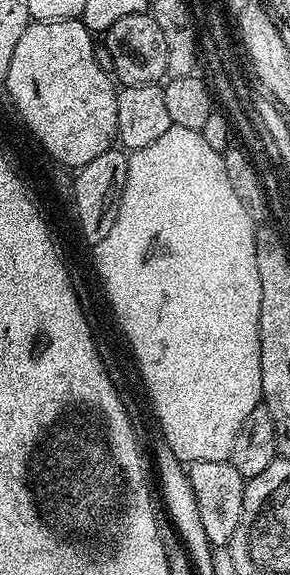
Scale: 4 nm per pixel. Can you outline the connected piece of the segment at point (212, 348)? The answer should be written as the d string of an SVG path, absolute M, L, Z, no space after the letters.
M172 126L169 132L165 132L157 140L153 140L153 144L147 145L146 148L134 151L127 160L127 175L125 176L125 188L123 189L123 199L119 205L117 212L117 220L113 224L113 228L109 228L105 240L101 240L99 247L99 264L103 270L103 276L107 278L108 290L111 292L111 298L114 298L113 305L123 321L123 325L119 328L122 337L131 335L131 341L134 342L135 350L138 350L139 361L142 362L143 372L150 382L150 389L145 393L149 399L150 409L157 408L159 414L162 414L164 429L161 432L162 441L166 442L169 448L173 450L177 457L184 464L200 462L201 460L217 460L218 462L226 462L230 459L231 449L239 435L239 429L247 423L247 417L255 411L255 407L260 405L263 393L261 392L261 344L259 343L259 317L261 316L261 276L257 276L257 248L255 247L255 231L256 223L253 221L251 214L245 208L245 204L237 196L237 192L233 192L233 184L229 184L229 172L225 172L225 164L223 163L223 155L220 151L209 148L209 144L205 144L205 136L202 132L193 128L181 128L180 126Z

